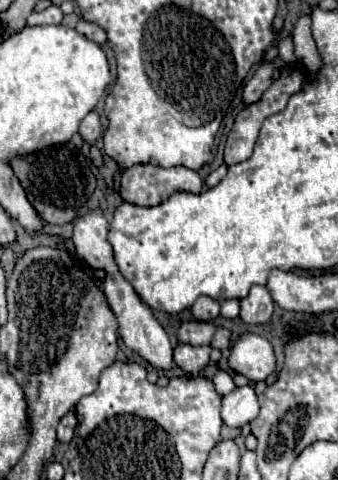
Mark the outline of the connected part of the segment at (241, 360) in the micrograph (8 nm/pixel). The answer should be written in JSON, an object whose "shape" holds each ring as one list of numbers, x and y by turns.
{"shape":[[242,334,230,348,228,366,248,380,258,382,266,380,266,376,274,370,276,358,266,338,258,334]]}

